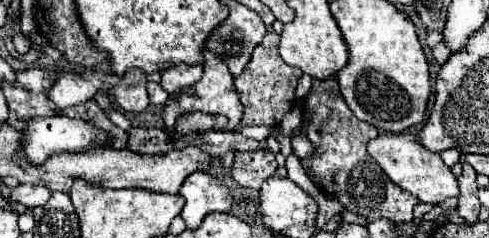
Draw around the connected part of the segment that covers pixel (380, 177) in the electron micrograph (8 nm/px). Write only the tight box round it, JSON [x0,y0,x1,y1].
[302,80,418,222]

